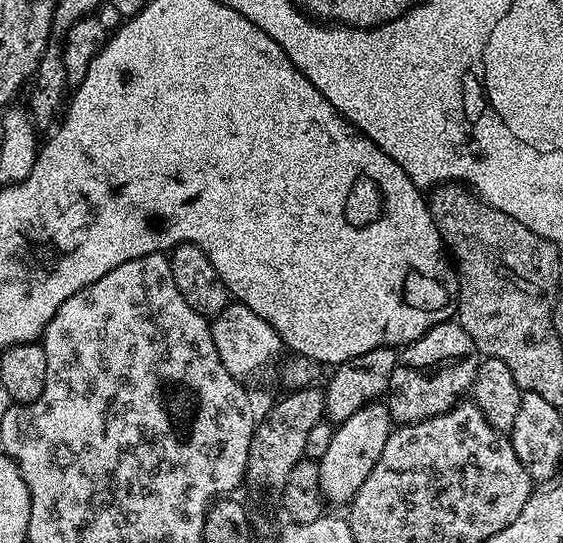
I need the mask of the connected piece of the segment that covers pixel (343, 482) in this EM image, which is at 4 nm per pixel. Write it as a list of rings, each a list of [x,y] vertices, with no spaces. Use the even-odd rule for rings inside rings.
[[[376,400],[363,406],[349,420],[338,423],[333,429],[333,440],[329,440],[329,448],[325,456],[317,459],[319,464],[319,483],[324,499],[335,506],[350,503],[355,493],[365,484],[369,472],[373,472],[373,464],[381,456],[381,448],[385,448],[385,440],[389,440],[393,429],[391,414],[382,401]]]

